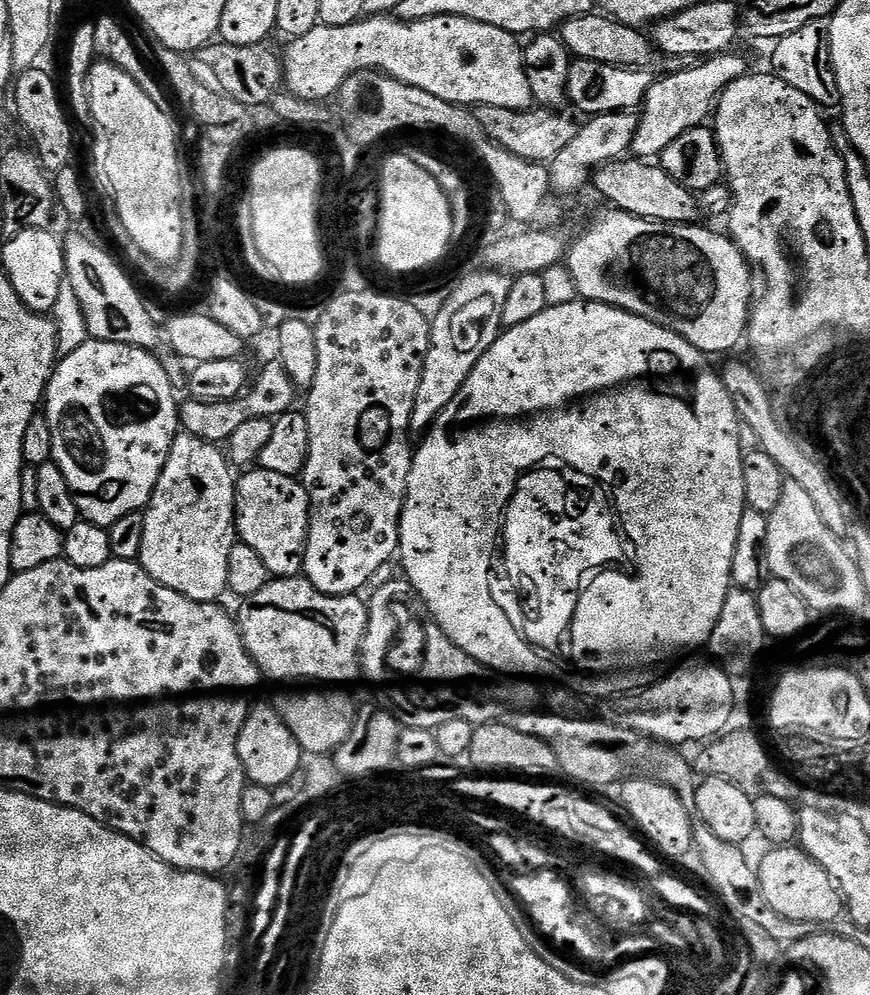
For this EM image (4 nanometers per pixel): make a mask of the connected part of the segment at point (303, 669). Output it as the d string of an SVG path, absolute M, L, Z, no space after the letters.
M303 575L299 576L282 576L279 578L269 579L266 586L262 586L262 590L258 590L258 594L247 597L243 601L244 604L240 608L240 616L238 612L238 623L240 633L242 634L242 642L246 646L246 650L250 654L250 658L256 663L260 669L261 677L272 680L304 680L300 682L319 682L324 686L344 686L340 684L348 684L351 680L360 680L362 669L360 666L360 647L364 641L366 634L366 626L368 625L368 605L359 595L354 596L327 596L317 590L309 580L304 579Z

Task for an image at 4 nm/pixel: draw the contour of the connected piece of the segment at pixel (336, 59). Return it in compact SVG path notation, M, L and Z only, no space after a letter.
M388 14L369 15L367 18L355 20L350 26L330 26L329 24L320 24L310 34L302 34L302 38L297 40L289 39L287 41L288 49L282 52L282 84L285 89L293 96L302 100L317 102L328 102L335 97L337 90L346 82L346 78L353 76L355 72L382 72L386 76L393 76L398 82L414 86L418 90L426 90L426 94L434 94L434 98L442 98L454 106L468 104L467 106L496 106L506 110L525 110L533 107L534 101L530 90L530 82L527 80L527 70L524 68L524 53L522 44L515 36L511 36L506 30L498 30L498 26L486 26L482 22L474 22L466 18L457 16L435 16L429 20L402 20L393 18Z

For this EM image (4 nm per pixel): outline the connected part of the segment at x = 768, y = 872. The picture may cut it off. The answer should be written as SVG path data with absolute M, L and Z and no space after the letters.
M799 846L787 848L773 847L758 864L758 875L764 901L769 909L782 918L793 920L799 924L828 924L831 920L839 921L842 914L842 897L835 881Z

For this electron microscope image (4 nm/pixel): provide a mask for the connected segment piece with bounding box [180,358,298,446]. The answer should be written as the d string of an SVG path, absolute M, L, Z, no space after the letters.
M279 358L272 361L260 372L260 377L255 377L254 383L235 400L226 402L198 402L188 398L180 404L180 427L185 433L194 438L202 438L206 442L217 446L223 445L238 430L254 418L266 418L272 420L279 418L286 412L293 411L298 389L295 382L286 374L286 366L282 366Z

